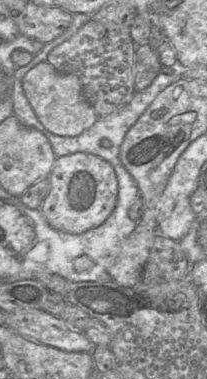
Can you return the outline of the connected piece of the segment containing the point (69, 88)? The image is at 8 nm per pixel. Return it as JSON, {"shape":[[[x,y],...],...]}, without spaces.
{"shape":[[[46,60],[35,65],[24,75],[22,87],[38,120],[53,134],[77,136],[98,119],[97,113],[83,94],[80,79],[74,74],[58,72]]]}

